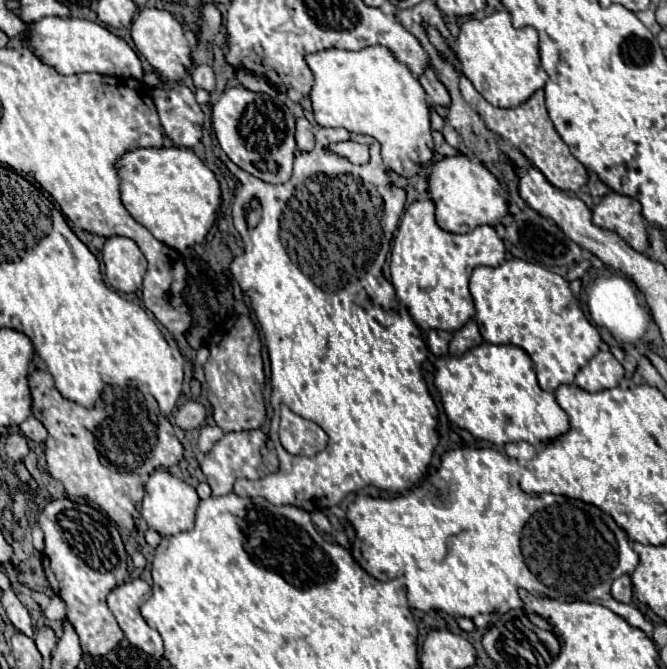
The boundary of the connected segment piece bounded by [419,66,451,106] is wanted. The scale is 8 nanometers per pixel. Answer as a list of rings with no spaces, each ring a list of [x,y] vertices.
[[[431,66],[425,68],[425,72],[419,76],[419,82],[421,82],[423,90],[425,90],[429,106],[449,106],[449,102],[451,102],[449,94],[447,94],[445,86],[437,80],[437,76],[435,76],[435,72],[433,72]]]

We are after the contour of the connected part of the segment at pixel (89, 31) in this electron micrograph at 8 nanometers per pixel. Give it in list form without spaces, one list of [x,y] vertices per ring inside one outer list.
[[[43,18],[41,22],[31,22],[29,24],[29,42],[33,52],[47,64],[55,66],[61,74],[81,74],[81,72],[97,72],[97,74],[107,74],[107,76],[119,76],[119,78],[135,78],[143,80],[143,68],[141,60],[135,54],[135,50],[119,36],[109,32],[105,26],[95,24],[91,20],[83,18]]]

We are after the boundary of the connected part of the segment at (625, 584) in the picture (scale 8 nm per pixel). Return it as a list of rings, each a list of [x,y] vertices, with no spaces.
[[[621,576],[613,582],[611,586],[611,594],[617,602],[625,602],[629,604],[631,598],[633,598],[633,584],[631,584],[631,578],[629,576]]]

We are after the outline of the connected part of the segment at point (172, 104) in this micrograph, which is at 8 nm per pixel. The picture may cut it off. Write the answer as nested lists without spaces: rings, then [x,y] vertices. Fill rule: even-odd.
[[[173,84],[153,90],[153,102],[161,120],[165,134],[185,148],[193,148],[201,140],[203,130],[203,110],[199,108],[195,94],[183,86]]]

